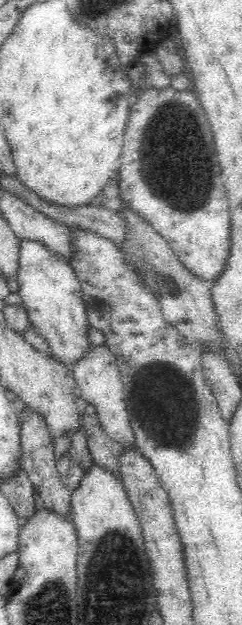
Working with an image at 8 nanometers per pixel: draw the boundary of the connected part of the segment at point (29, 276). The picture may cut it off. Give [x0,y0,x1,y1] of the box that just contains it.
[17,239,92,367]

